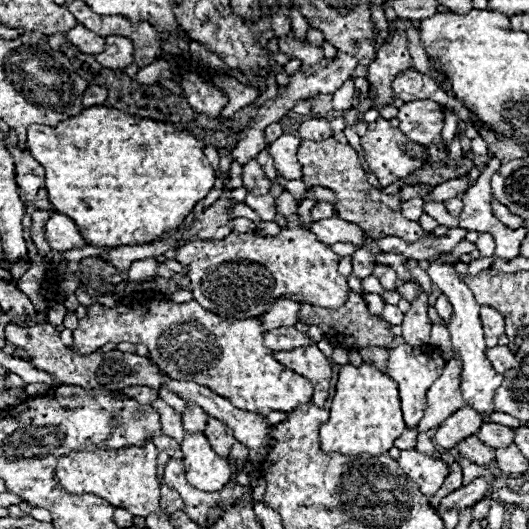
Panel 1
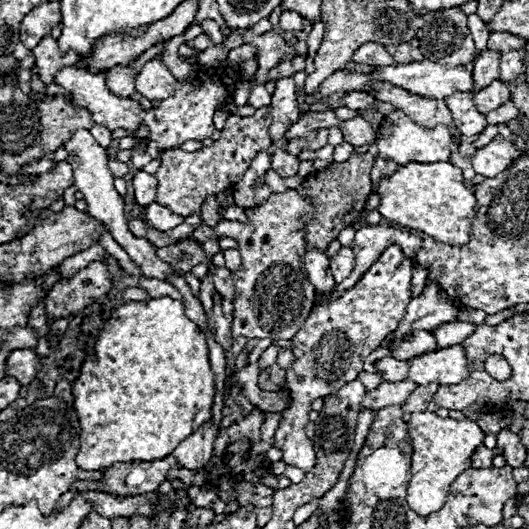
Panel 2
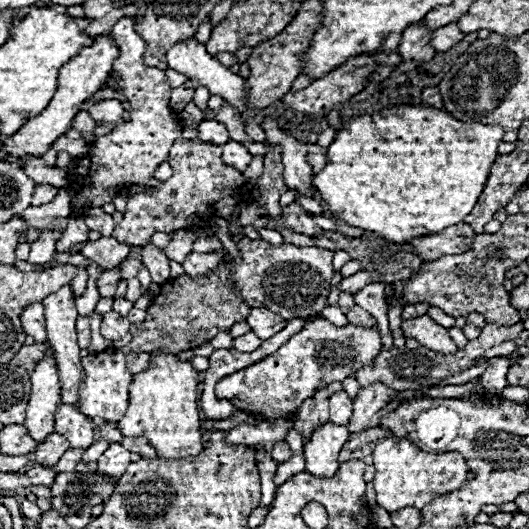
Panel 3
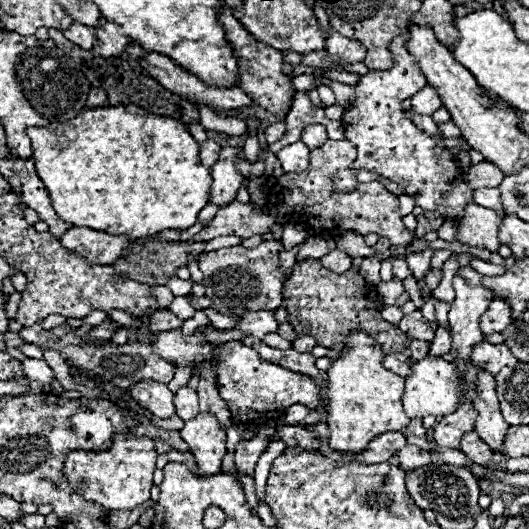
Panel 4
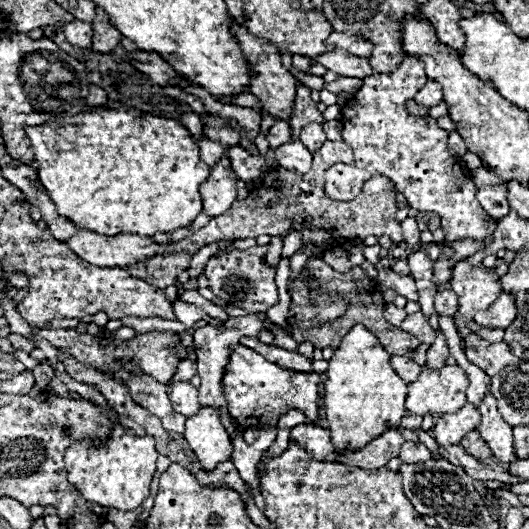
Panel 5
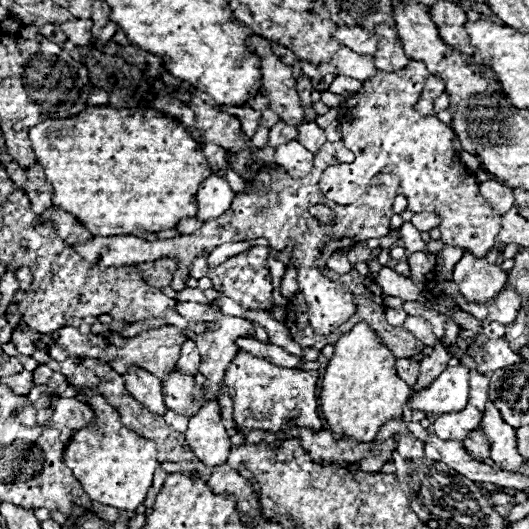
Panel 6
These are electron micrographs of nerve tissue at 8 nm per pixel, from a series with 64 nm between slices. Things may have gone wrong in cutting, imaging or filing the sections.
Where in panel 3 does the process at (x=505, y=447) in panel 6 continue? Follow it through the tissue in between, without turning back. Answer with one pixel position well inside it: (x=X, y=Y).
(x=45, y=397)

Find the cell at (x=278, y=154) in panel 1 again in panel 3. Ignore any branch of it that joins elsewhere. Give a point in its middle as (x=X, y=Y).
(x=233, y=153)

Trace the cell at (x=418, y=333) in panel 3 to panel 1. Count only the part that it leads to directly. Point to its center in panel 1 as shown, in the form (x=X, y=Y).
(x=229, y=356)

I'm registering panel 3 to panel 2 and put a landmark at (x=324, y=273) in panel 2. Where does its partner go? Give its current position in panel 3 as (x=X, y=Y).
(x=259, y=325)

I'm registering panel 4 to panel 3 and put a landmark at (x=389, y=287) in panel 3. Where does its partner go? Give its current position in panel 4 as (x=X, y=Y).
(x=139, y=287)

